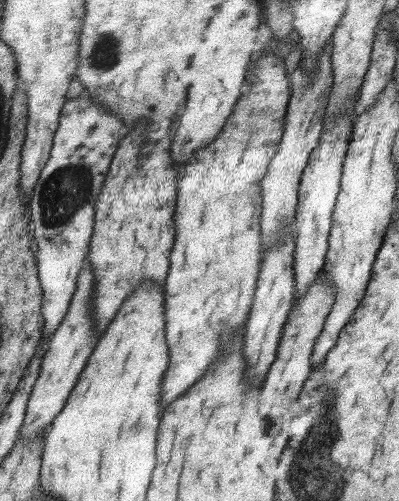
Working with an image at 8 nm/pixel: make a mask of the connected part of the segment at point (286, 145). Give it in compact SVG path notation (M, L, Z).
M330 38L324 49L318 54L318 63L312 73L308 73L307 69L299 65L290 75L292 96L288 101L288 116L286 125L284 125L283 138L281 138L276 156L270 161L268 174L261 182L263 198L261 226L264 232L265 250L275 245L275 242L281 238L280 232L285 225L295 224L294 218L299 204L300 178L308 167L313 150L317 148L323 137L324 118L334 86L332 46L334 46L334 40Z

